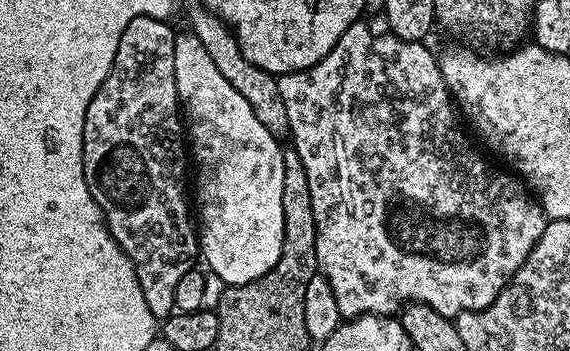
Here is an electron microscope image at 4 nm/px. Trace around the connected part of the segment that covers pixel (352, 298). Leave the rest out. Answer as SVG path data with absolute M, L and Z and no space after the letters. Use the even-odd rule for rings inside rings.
M359 23L348 27L348 31L344 31L344 35L340 35L340 39L336 43L336 47L332 47L332 51L328 51L328 55L324 55L324 59L320 59L311 69L301 69L299 73L284 73L278 77L278 86L280 87L280 99L284 99L284 111L288 111L288 123L290 131L289 140L292 142L292 148L300 155L300 163L304 167L304 175L308 175L308 191L312 191L312 215L316 219L316 259L321 276L328 279L328 283L332 287L332 295L336 295L336 307L340 307L340 315L344 319L352 317L363 317L369 313L380 313L383 315L394 315L399 312L403 303L419 301L425 305L430 305L436 311L440 311L440 315L456 319L462 313L469 313L472 309L483 309L488 307L496 299L496 295L500 295L500 291L508 284L514 273L522 264L524 259L528 259L528 255L532 251L532 247L536 247L536 243L540 239L540 235L546 229L547 216L542 211L542 206L532 196L531 190L513 172L505 171L501 173L498 169L493 169L476 150L470 146L470 141L466 138L464 130L458 126L460 122L459 114L456 112L455 102L452 100L452 94L446 87L446 80L442 78L442 66L437 56L433 57L425 48L427 47L420 41L401 41L399 37L393 35L385 35L386 37L377 37L365 23Z

